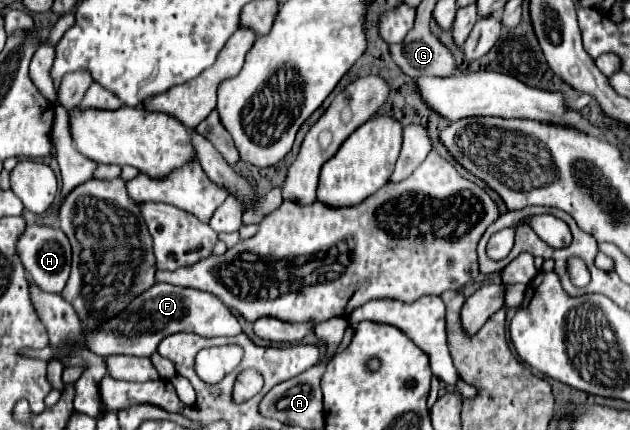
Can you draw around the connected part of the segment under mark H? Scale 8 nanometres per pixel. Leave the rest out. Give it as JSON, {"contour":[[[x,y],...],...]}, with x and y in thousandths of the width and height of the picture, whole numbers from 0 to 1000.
{"contour":[[[70,521],[44,526],[35,558],[29,563],[29,595],[32,595],[44,642],[51,647],[51,656],[60,670],[67,670],[70,679],[98,679],[98,670],[105,665],[108,642],[111,642],[114,586],[111,586],[111,563],[95,530],[70,526]]]}

